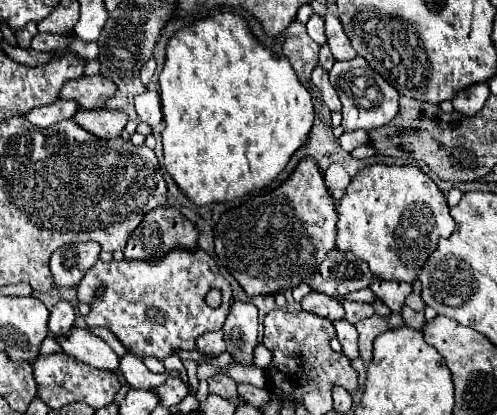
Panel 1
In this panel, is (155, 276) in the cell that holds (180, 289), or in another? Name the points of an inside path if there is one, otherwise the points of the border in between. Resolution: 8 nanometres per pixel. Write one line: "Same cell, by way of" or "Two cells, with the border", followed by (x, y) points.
Same cell, by way of (167, 286)

